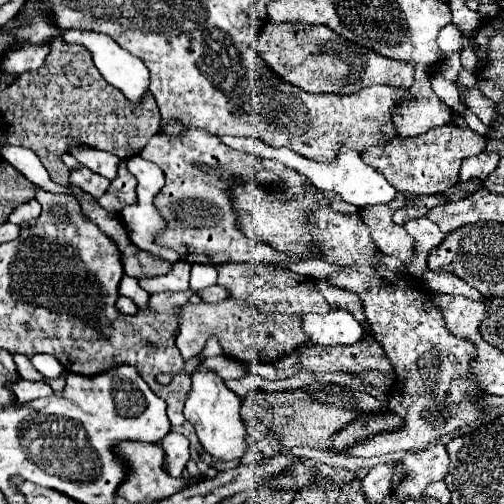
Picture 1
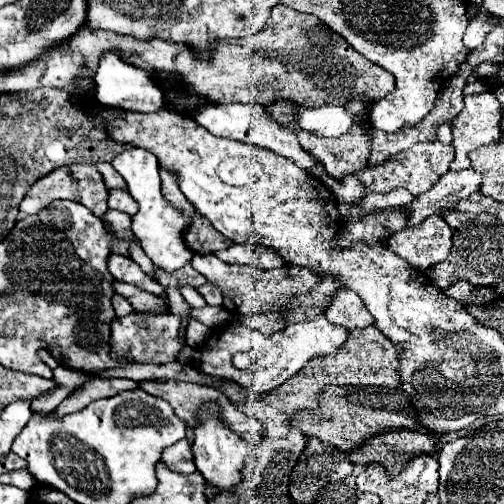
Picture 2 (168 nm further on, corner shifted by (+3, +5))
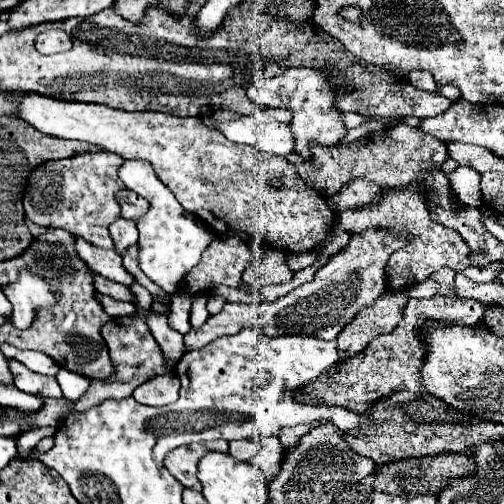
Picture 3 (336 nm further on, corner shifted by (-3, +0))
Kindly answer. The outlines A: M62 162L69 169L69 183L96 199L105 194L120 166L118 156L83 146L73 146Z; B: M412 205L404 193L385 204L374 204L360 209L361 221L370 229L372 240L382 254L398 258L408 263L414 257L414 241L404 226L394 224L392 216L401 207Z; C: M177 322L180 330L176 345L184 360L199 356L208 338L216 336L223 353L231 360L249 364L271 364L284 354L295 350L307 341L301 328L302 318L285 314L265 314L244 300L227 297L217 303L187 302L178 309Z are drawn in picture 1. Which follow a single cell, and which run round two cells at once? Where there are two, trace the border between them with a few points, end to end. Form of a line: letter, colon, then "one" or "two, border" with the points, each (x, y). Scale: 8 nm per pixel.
A: two, border (70, 152), (85, 166), (103, 175), (110, 181)
B: one
C: one

